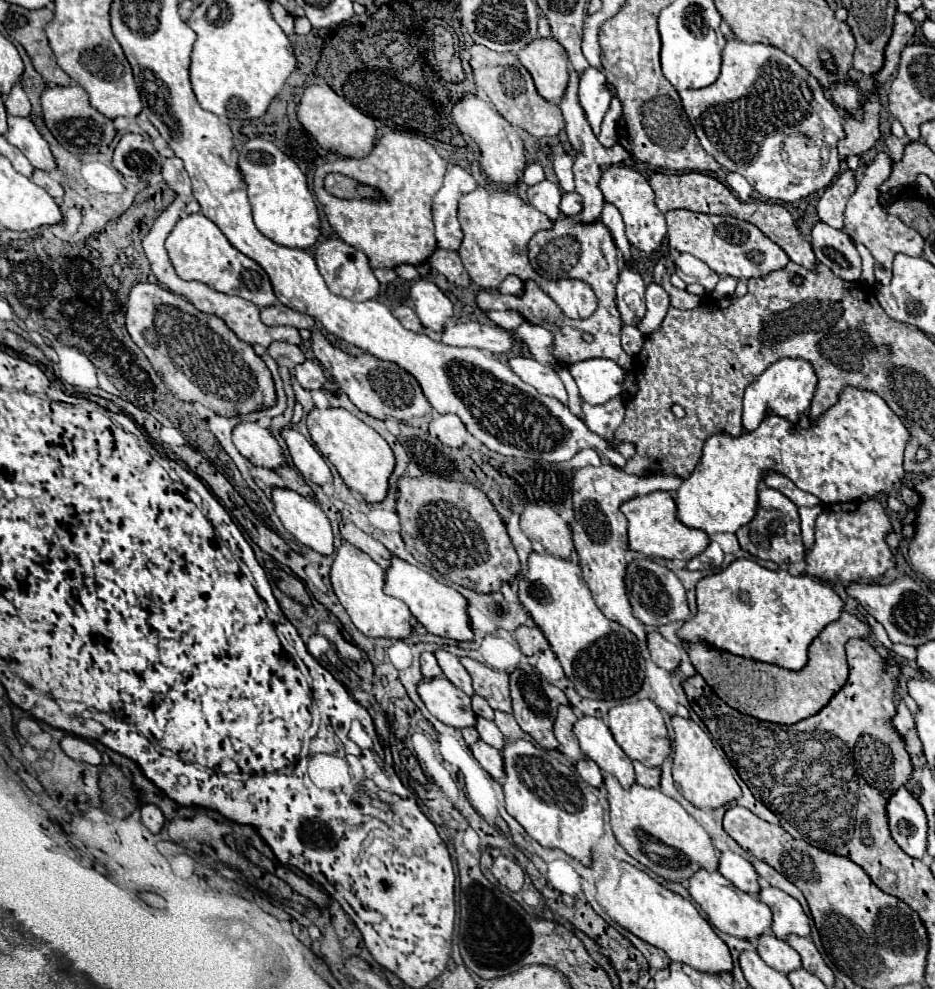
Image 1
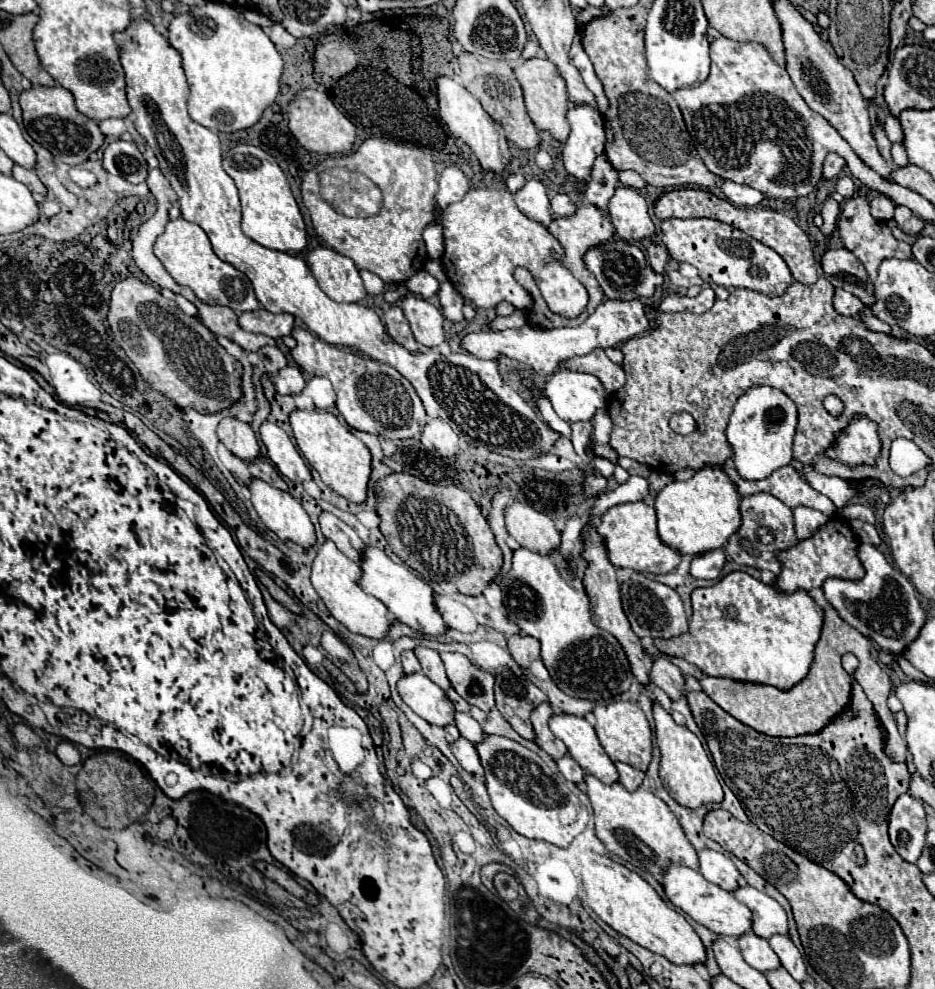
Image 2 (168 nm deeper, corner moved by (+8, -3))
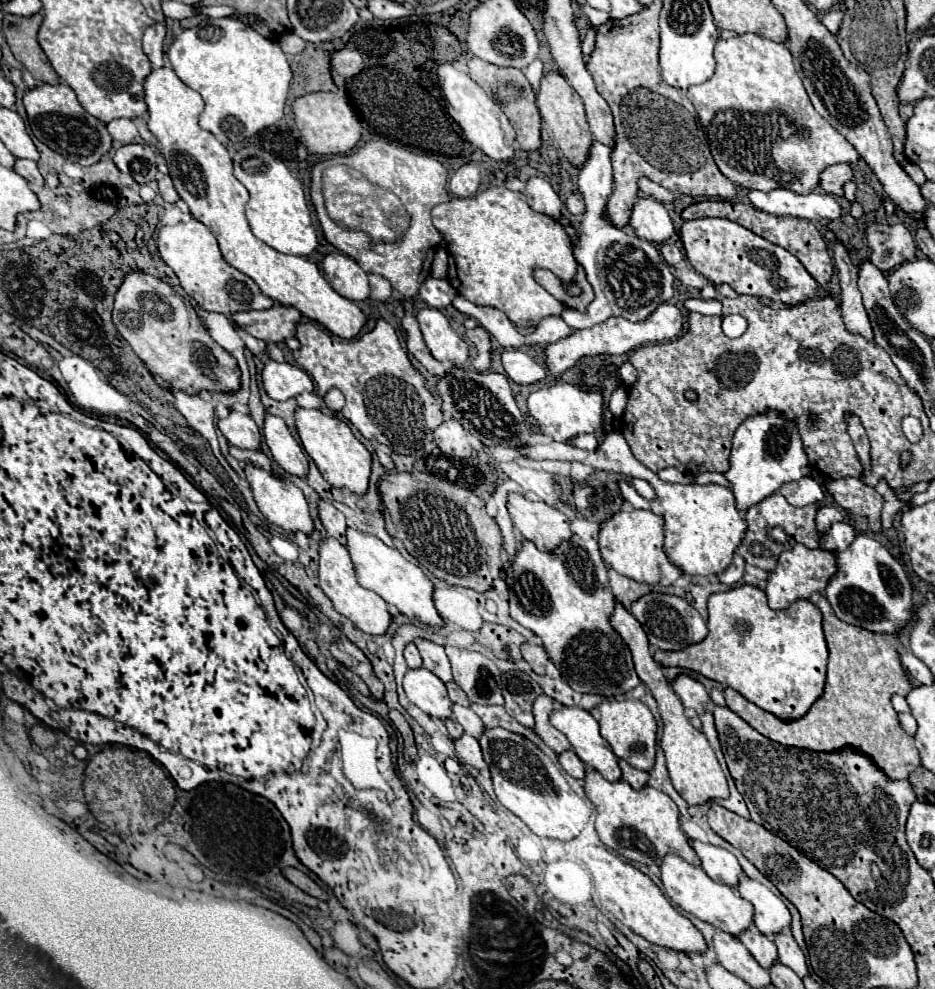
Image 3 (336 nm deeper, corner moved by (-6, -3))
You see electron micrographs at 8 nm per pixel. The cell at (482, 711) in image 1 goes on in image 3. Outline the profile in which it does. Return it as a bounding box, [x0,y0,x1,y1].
[446,682,470,706]

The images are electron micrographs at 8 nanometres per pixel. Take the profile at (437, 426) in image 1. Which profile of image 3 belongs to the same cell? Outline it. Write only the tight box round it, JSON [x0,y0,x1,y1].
[434,420,470,458]

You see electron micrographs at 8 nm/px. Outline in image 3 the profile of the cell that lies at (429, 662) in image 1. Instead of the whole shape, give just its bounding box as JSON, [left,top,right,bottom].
[404,644,422,668]

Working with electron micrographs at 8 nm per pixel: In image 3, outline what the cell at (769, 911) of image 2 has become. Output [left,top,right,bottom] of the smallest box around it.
[738,876,792,936]

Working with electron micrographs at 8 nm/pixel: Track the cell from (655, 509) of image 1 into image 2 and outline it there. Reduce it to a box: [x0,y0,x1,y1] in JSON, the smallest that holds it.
[596,502,682,574]

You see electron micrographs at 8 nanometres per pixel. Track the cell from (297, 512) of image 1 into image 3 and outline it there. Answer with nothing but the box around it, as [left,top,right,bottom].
[246,466,314,534]

